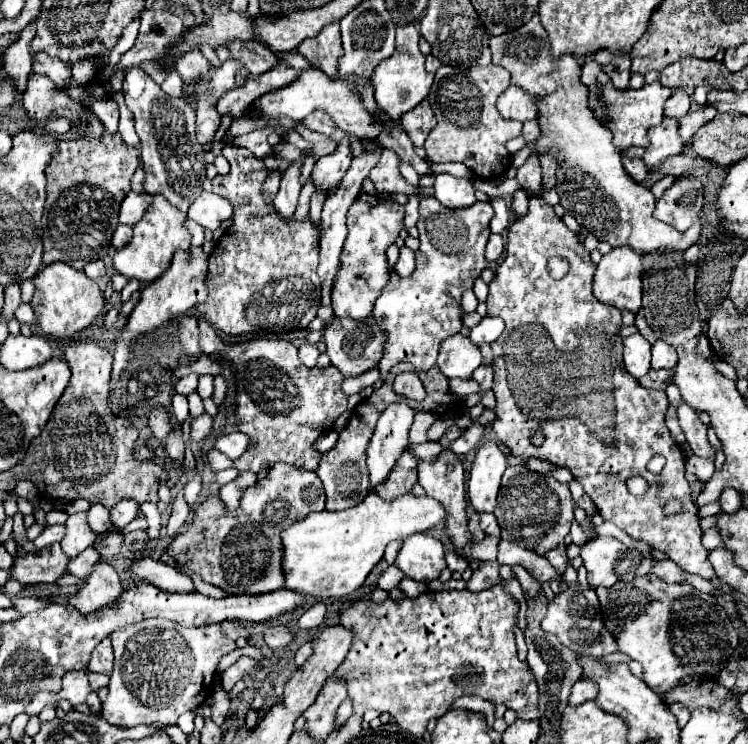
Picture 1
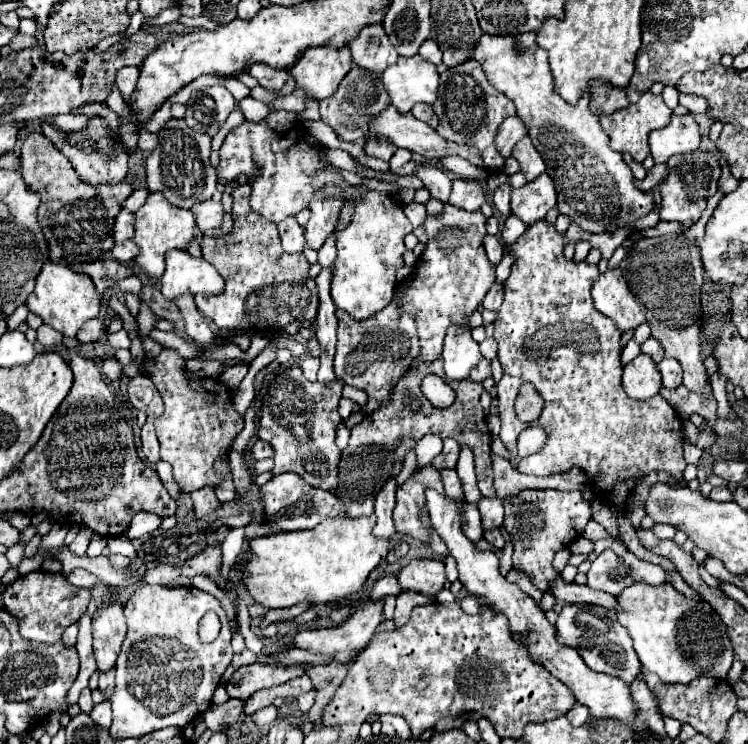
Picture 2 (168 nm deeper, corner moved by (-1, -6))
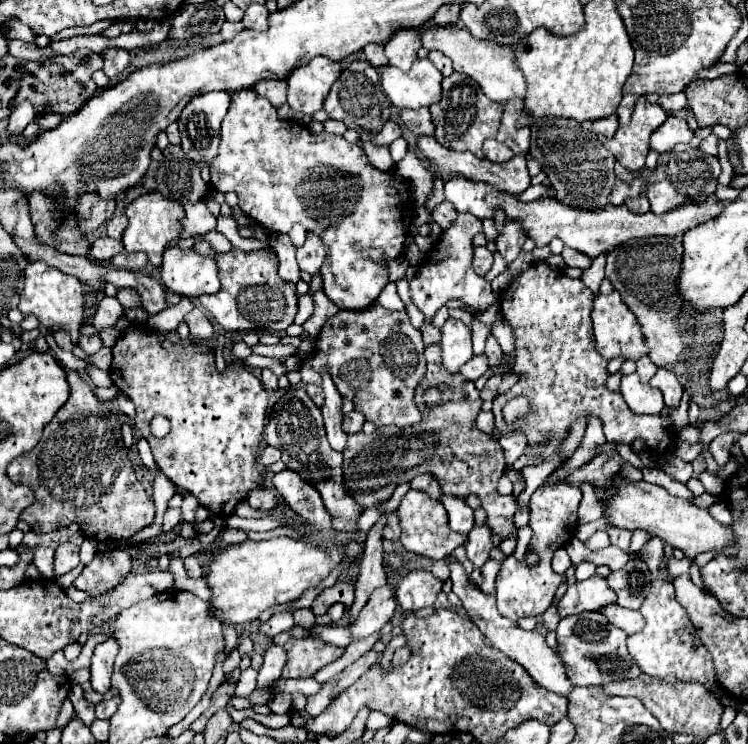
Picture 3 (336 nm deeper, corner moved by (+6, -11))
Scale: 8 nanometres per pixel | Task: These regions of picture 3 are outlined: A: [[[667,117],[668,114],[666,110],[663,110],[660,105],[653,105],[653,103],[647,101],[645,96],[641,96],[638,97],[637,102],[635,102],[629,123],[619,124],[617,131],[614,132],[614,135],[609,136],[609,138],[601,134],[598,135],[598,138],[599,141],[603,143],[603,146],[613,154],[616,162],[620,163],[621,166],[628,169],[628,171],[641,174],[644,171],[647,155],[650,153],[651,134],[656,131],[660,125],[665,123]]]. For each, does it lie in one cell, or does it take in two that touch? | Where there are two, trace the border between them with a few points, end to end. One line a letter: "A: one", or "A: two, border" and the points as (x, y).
A: one

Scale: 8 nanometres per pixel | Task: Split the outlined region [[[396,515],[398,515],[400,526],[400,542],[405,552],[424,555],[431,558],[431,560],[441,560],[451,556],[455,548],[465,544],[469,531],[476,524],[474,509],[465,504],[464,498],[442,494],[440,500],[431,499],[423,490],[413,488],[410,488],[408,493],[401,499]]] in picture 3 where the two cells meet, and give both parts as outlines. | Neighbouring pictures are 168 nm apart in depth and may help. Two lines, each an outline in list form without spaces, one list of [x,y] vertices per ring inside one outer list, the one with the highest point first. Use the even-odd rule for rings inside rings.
[[[410,488],[401,499],[396,515],[400,526],[400,542],[405,552],[441,560],[451,556],[459,545],[465,544],[467,535],[449,528],[448,514],[443,503],[438,499],[431,499],[423,490]]]
[[[441,495],[441,503],[448,514],[448,525],[452,531],[468,535],[475,526],[474,509],[465,504],[464,498],[450,495]]]

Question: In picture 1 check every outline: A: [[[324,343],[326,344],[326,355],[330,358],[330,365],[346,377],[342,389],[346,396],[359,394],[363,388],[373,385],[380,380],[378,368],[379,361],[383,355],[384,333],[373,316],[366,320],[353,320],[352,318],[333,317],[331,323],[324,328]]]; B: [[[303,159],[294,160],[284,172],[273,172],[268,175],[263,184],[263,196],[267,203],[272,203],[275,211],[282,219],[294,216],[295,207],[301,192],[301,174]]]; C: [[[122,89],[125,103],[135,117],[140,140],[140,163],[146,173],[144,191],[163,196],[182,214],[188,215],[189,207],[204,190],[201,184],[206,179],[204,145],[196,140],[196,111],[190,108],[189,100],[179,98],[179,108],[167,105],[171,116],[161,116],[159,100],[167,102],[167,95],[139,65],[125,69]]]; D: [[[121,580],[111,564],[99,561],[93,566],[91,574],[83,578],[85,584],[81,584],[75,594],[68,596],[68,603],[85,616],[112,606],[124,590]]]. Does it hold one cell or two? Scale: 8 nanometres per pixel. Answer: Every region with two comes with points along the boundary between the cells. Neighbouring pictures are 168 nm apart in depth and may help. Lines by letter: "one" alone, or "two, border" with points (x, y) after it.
A: two, border (377, 366), (374, 365), (362, 374), (346, 378)
B: two, border (282, 172), (280, 174), (279, 186), (272, 202)
C: one
D: one

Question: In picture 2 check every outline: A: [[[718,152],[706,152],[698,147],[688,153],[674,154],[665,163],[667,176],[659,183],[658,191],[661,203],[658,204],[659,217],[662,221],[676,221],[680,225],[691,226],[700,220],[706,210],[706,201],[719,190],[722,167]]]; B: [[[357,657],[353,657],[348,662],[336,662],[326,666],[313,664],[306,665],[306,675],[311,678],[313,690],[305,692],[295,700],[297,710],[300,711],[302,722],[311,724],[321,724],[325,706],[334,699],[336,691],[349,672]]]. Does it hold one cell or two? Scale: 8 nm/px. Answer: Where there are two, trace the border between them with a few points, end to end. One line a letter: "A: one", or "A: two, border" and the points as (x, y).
A: one
B: two, border (313, 689), (315, 694), (311, 708), (301, 715)

